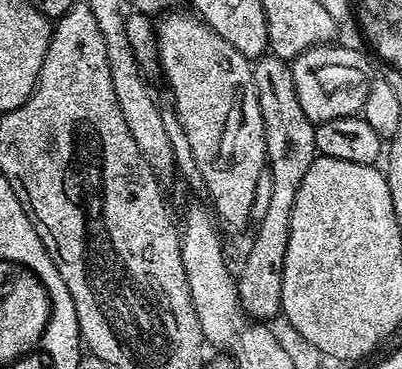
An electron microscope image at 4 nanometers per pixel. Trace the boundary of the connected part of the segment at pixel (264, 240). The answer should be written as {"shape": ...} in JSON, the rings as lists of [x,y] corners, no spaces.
{"shape":[[[262,56],[253,62],[253,75],[259,96],[259,112],[263,112],[265,157],[267,172],[271,176],[272,195],[267,216],[259,219],[253,243],[245,254],[245,263],[236,279],[241,308],[245,314],[253,320],[269,320],[265,318],[281,314],[283,264],[287,256],[295,196],[299,192],[299,184],[303,184],[303,176],[307,176],[307,168],[311,168],[319,155],[315,144],[317,128],[315,123],[307,120],[307,115],[299,104],[299,96],[295,94],[292,65],[283,58]]]}

